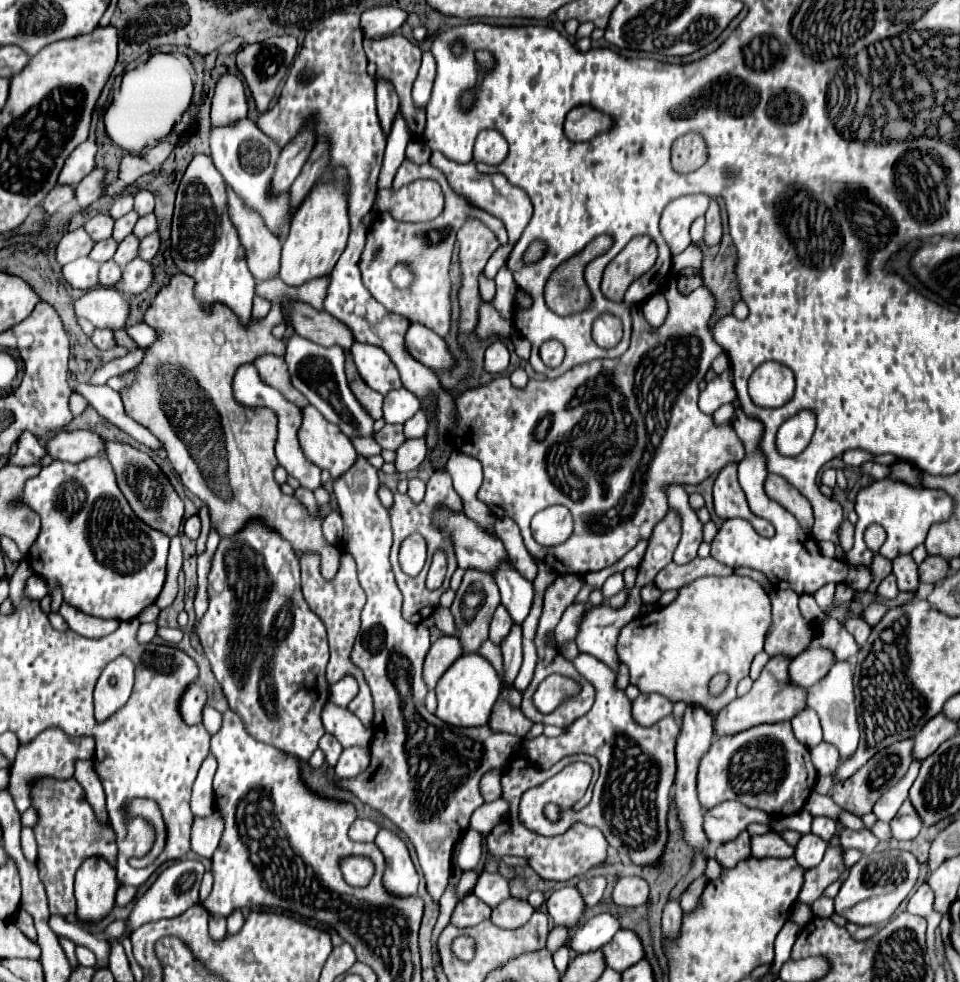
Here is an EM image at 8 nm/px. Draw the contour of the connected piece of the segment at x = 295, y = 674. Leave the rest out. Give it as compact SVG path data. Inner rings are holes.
M248 522L240 534L220 540L208 572L208 610L196 620L192 632L200 638L202 650L210 660L230 710L242 718L248 734L258 742L296 754L300 760L310 760L324 734L320 712L330 692L326 680L328 640L324 624L304 602L298 554L276 530L268 530L264 522Z

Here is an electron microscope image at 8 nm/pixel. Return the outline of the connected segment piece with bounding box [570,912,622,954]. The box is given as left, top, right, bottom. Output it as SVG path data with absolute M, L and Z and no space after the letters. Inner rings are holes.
M602 912L590 920L586 920L586 924L574 932L570 946L572 950L576 950L578 954L582 952L592 952L592 950L600 950L604 948L612 936L620 930L620 920L608 912Z

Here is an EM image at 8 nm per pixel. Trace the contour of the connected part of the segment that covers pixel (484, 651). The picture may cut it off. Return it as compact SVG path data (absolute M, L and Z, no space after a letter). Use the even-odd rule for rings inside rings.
M488 640L484 646L480 646L478 650L484 658L488 658L492 662L492 666L498 670L498 676L502 678L504 682L504 660L502 660L502 652L500 652L500 646L496 646L492 640Z

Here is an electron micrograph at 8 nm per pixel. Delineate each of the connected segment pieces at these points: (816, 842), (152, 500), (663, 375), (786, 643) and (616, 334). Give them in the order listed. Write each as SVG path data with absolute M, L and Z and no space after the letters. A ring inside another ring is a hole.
M810 832L810 834L804 834L796 844L794 858L802 868L812 868L820 864L826 848L828 848L828 842L824 842L822 838L816 838L816 834Z
M106 442L106 456L108 456L110 464L114 466L118 486L120 486L122 494L126 496L128 504L132 506L134 514L138 514L148 526L164 532L166 536L170 536L170 538L178 536L182 514L184 514L184 504L182 504L180 496L174 492L170 480L156 466L156 462L148 454L136 450L128 444L118 444L118 442Z
M666 282L664 296L668 300L668 318L658 328L648 326L648 322L646 322L646 318L644 318L644 314L642 314L642 310L638 306L630 308L630 314L632 314L632 340L630 340L628 352L622 354L620 358L592 360L588 364L572 368L570 372L566 372L562 378L556 378L556 380L530 380L526 384L526 388L522 388L522 390L514 388L506 376L500 376L500 378L496 378L496 380L492 380L492 382L488 382L484 386L470 388L470 390L466 390L466 392L456 396L458 426L452 432L452 444L454 444L456 450L460 450L460 452L464 452L468 456L474 456L474 458L478 458L482 462L484 482L482 482L482 486L478 490L478 500L482 500L490 508L490 512L496 512L496 514L512 518L520 526L520 532L522 532L522 538L524 538L524 544L526 544L528 552L532 556L536 556L538 560L550 564L558 574L570 574L570 572L572 574L586 574L586 572L596 572L596 570L602 570L602 568L608 568L608 566L616 564L626 552L630 552L636 546L636 542L640 538L648 538L652 534L652 528L668 512L666 494L664 494L664 486L666 484L700 484L712 472L718 472L728 460L734 458L734 460L740 462L744 458L744 448L742 448L740 440L736 438L732 426L730 424L714 426L712 416L700 412L700 408L696 404L698 402L698 382L706 376L708 368L712 366L712 360L723 352L722 347L716 343L712 334L710 334L710 330L708 330L708 320L710 320L712 310L714 310L714 298L712 298L712 294L708 292L706 286L696 288L688 296L680 294L678 288L676 288L676 282ZM610 380L620 388L620 392L624 396L624 404L622 406L610 406ZM552 504L562 504L562 506L566 506L572 512L574 532L568 538L568 542L547 548L542 546L542 544L538 544L530 536L530 520L532 520L532 516L538 510L544 510L544 508L548 508Z
M774 588L768 592L772 600L772 626L766 634L764 650L768 656L786 654L798 656L816 638L816 628L800 616L800 594L786 588Z
M604 314L594 322L594 330L592 336L596 342L600 342L602 348L612 348L620 342L622 338L622 324L616 316Z

